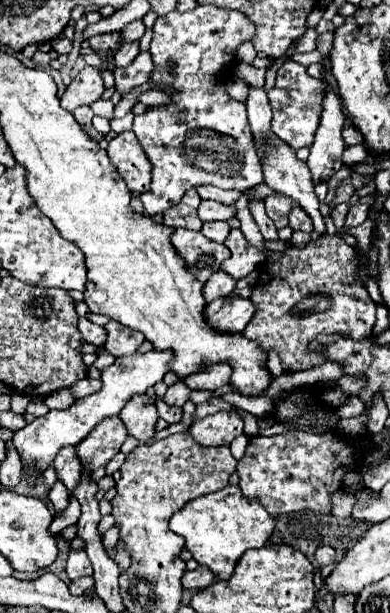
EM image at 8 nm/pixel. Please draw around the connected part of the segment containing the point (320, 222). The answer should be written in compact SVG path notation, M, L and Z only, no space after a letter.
M275 139L275 143L271 143L271 151L267 151L267 163L263 163L265 183L277 193L283 193L297 201L313 219L313 227L319 235L327 233L325 217L319 211L321 203L315 195L315 185L307 163L297 159L295 151L289 145L279 147L279 143L281 141Z

